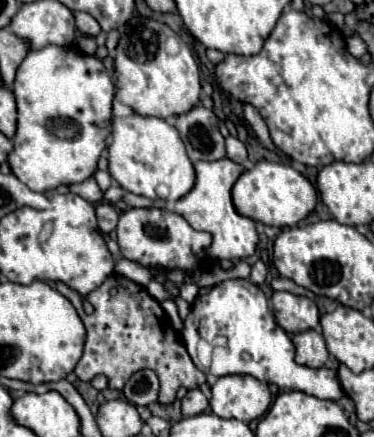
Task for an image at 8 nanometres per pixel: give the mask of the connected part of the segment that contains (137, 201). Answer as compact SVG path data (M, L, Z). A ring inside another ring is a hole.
M125 193L123 201L127 203L127 207L153 207L153 201L141 195L133 195L133 193Z

